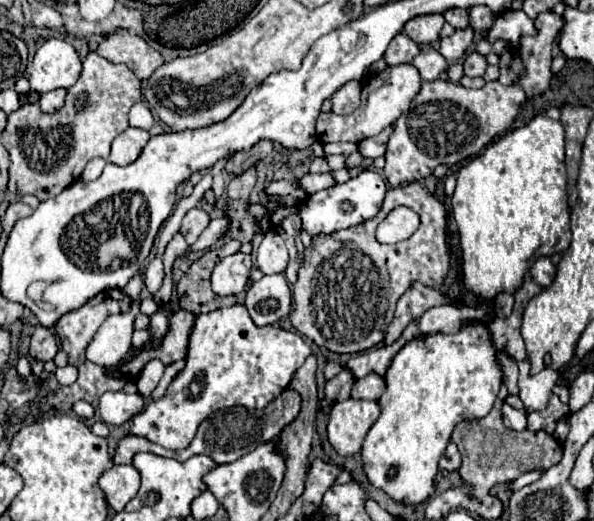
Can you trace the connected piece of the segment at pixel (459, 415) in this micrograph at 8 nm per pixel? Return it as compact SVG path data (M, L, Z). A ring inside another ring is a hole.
M483 321L465 323L457 333L443 335L443 333L429 333L409 341L393 359L385 375L385 393L379 399L381 415L371 427L365 437L361 457L363 469L371 485L383 489L395 501L405 503L421 503L435 493L435 475L437 463L443 455L451 433L457 423L483 419L501 389L503 371L497 361L497 351L491 341L489 327Z

